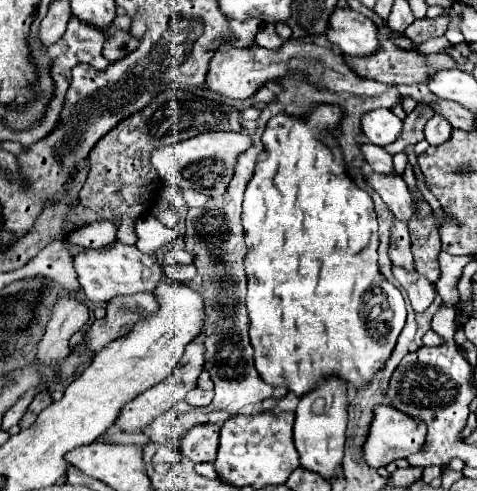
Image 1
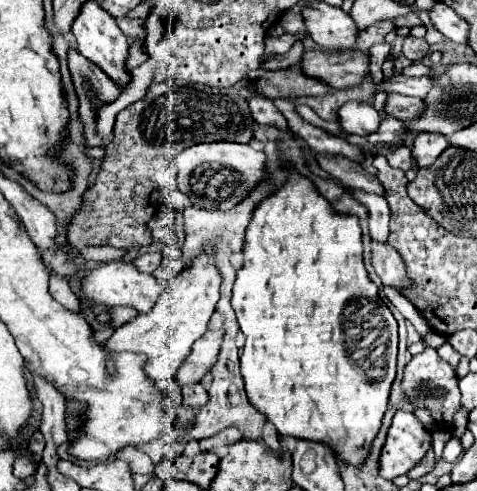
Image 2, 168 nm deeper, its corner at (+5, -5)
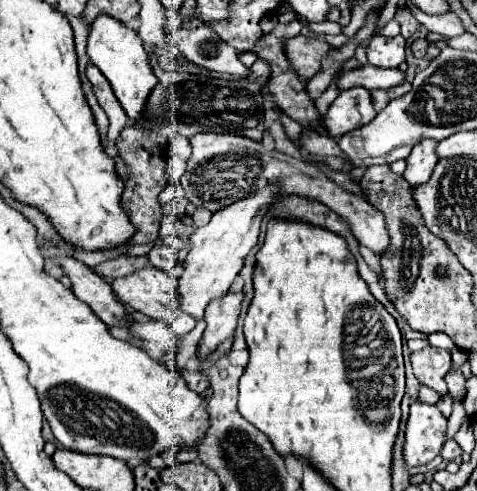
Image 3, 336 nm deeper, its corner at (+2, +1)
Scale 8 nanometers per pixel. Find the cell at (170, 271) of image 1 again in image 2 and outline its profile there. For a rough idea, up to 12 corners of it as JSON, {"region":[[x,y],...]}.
{"region":[[180,259],[164,263],[152,273],[158,281],[170,281],[184,269]]}

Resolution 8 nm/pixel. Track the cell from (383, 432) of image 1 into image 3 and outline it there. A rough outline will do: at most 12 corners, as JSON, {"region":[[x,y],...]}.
{"region":[[415,401],[407,419],[407,467],[441,453],[447,419],[435,405]]}

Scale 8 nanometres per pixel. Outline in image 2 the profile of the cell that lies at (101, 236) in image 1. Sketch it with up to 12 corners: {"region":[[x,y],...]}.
{"region":[[86,247],[84,259],[108,263],[124,257],[126,249]]}

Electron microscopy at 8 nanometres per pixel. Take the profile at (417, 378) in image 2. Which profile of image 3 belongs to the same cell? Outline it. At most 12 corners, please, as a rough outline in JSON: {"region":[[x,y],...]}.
{"region":[[427,345],[411,353],[421,385],[447,393],[449,351]]}

